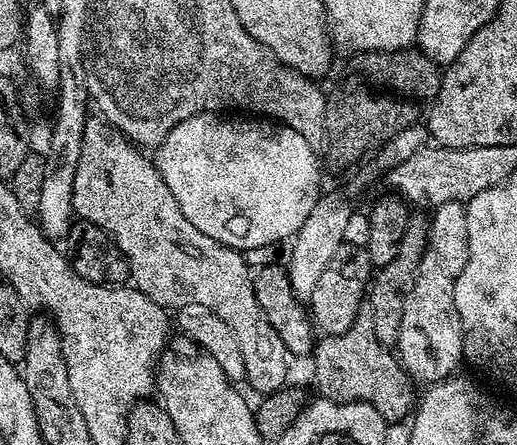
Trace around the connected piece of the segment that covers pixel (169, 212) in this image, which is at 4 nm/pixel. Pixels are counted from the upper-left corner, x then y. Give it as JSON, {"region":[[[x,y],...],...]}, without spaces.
{"region":[[[104,118],[88,119],[75,169],[74,216],[78,220],[99,225],[99,229],[113,238],[129,262],[132,286],[147,293],[151,301],[166,309],[176,309],[183,305],[205,305],[223,317],[239,345],[247,383],[261,391],[262,396],[281,390],[288,380],[285,378],[289,375],[291,356],[285,350],[283,341],[279,341],[279,333],[275,333],[271,321],[267,321],[263,309],[259,309],[259,301],[255,301],[253,275],[251,268],[245,264],[244,254],[234,247],[215,241],[215,237],[207,237],[207,233],[199,233],[199,229],[195,229],[195,225],[183,217],[183,209],[179,209],[179,201],[175,201],[171,189],[167,189],[167,181],[163,181],[158,173],[156,162],[144,154],[148,155],[140,146],[134,145],[120,131],[106,123]]]}

